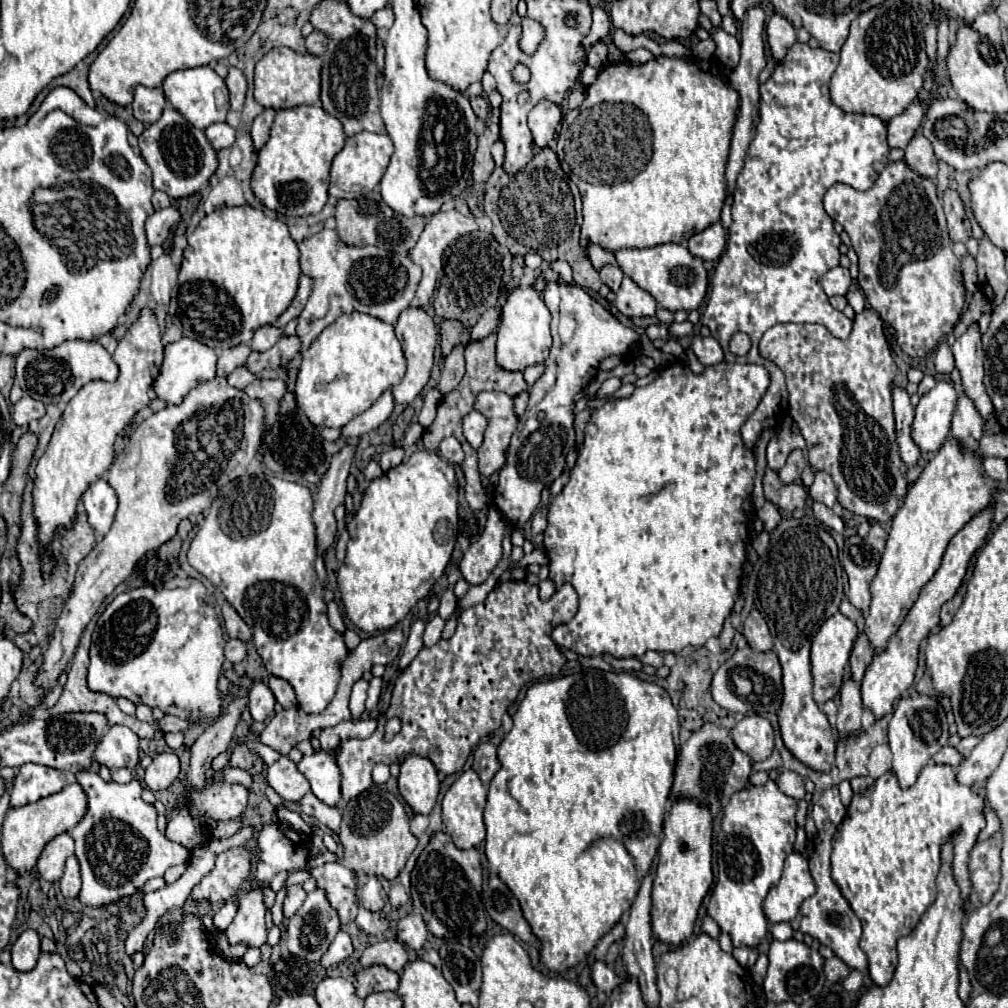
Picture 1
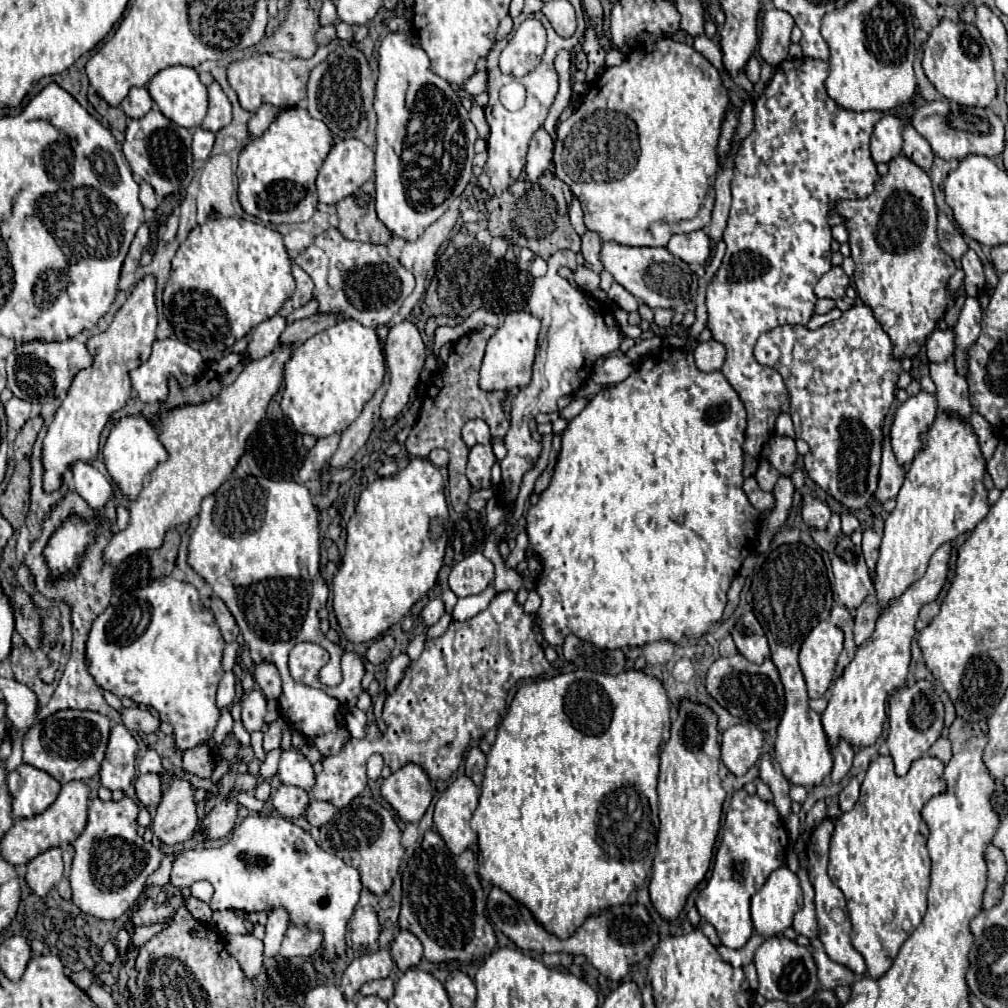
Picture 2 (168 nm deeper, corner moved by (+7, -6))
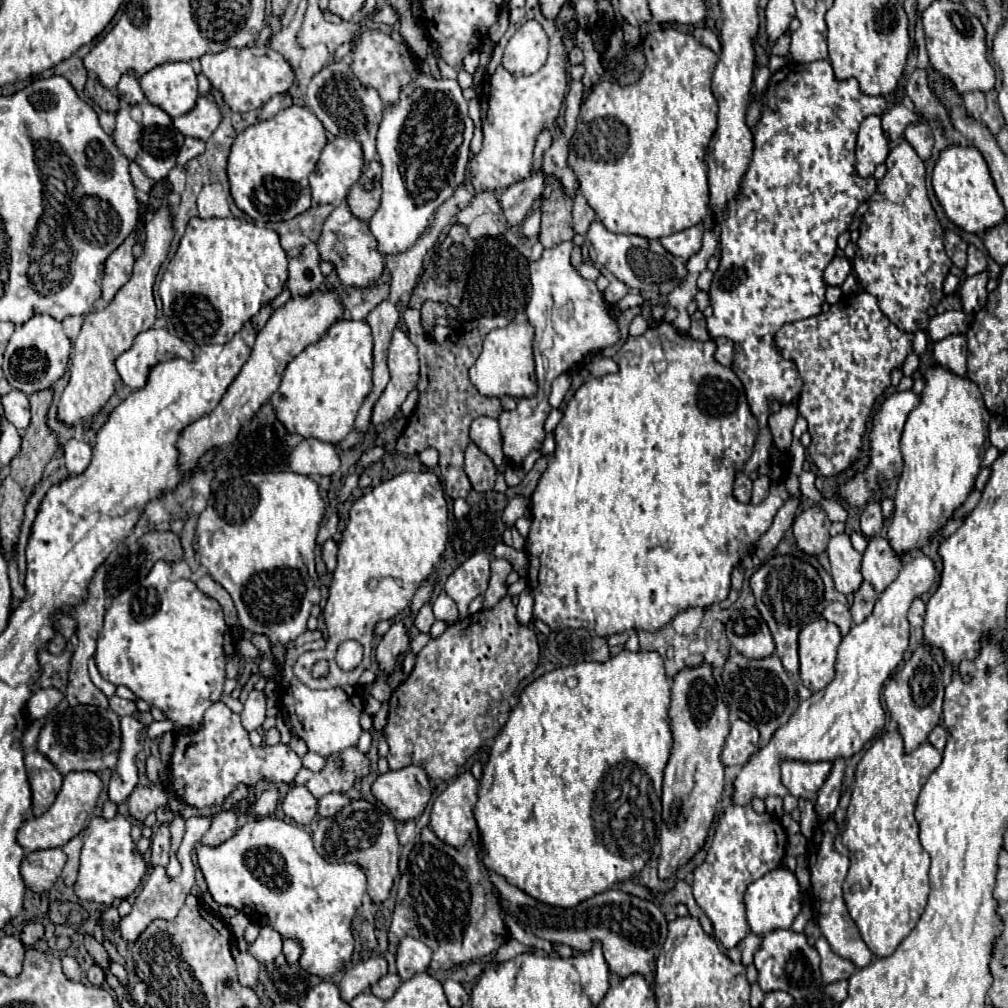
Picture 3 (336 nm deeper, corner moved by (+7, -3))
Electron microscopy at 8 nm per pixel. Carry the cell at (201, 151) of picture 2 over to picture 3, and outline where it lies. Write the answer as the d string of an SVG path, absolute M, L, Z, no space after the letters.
M185 138L179 154L177 154L177 160L175 160L175 166L177 168L183 168L191 158L199 156L201 152L205 150L205 142L203 140L197 140L197 138Z

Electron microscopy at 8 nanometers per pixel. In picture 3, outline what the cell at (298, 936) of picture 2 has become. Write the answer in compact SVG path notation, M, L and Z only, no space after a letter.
M285 940L283 942L283 954L285 954L285 958L287 958L287 964L295 964L297 960L299 960L299 956L301 956L301 946L297 944L297 942L293 942L293 940Z

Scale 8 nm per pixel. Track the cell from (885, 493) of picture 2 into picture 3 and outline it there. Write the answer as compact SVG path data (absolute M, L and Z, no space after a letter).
M869 502L861 514L861 534L867 538L877 536L883 530L883 516L881 506L875 502Z

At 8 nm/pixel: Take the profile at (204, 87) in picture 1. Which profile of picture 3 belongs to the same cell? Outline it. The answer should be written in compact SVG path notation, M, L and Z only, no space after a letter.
M189 62L161 64L139 78L149 102L163 106L171 118L189 112L197 102L197 74Z

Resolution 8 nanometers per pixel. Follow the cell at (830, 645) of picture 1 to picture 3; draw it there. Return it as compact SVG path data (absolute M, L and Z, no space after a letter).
M815 620L799 632L799 676L811 692L825 688L833 680L839 642L839 628L827 620Z

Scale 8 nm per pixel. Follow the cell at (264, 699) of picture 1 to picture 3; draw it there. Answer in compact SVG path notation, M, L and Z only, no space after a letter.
M253 690L247 698L247 702L243 704L243 712L241 712L241 724L247 732L257 730L265 720L265 694L259 690Z

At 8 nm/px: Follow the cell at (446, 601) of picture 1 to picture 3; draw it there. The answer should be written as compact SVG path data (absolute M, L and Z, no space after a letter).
M425 604L419 610L417 618L415 618L415 626L417 626L419 632L429 632L429 628L431 628L433 622L435 622L435 616L433 616L433 610L431 610L431 604Z

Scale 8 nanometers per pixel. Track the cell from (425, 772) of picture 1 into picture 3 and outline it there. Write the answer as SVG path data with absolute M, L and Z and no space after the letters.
M413 764L395 772L389 770L387 774L379 774L371 792L399 822L419 818L431 798L431 786L425 770Z

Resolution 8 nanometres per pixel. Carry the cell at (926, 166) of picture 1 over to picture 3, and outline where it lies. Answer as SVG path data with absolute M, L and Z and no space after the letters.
M919 118L917 124L907 126L903 138L915 148L915 152L919 154L921 160L929 160L931 150L933 150L933 132L925 118Z

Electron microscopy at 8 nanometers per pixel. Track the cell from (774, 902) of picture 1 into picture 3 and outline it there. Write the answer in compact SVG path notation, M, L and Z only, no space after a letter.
M777 868L777 870L767 872L759 880L751 882L745 892L745 908L747 908L747 922L753 934L763 936L779 928L791 928L795 916L801 910L799 884L797 884L795 874L789 872L787 868Z

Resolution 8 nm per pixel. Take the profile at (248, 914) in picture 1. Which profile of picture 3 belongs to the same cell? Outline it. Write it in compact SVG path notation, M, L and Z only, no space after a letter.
M239 940L233 946L233 958L237 962L237 976L239 976L239 984L241 986L255 986L257 978L259 978L259 962L247 952L247 942Z

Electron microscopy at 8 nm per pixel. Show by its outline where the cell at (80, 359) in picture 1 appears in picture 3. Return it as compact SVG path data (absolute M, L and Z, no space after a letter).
M35 314L25 324L17 326L13 336L9 338L9 344L5 348L3 374L13 388L25 394L51 388L51 384L59 380L67 368L69 350L71 350L71 342L63 332L61 322L57 322L49 314Z

